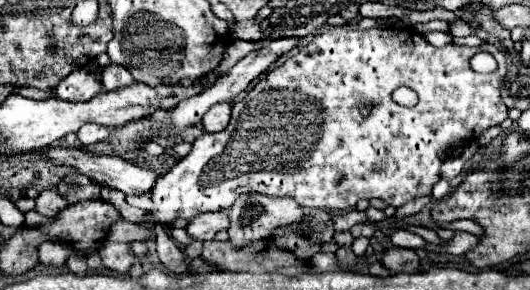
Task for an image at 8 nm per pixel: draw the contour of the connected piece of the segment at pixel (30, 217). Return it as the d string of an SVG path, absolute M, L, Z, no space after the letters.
M31 210L25 214L25 222L24 225L26 226L42 226L44 224L51 224L56 218L57 215L54 215L50 218L44 217L37 213L35 210Z

